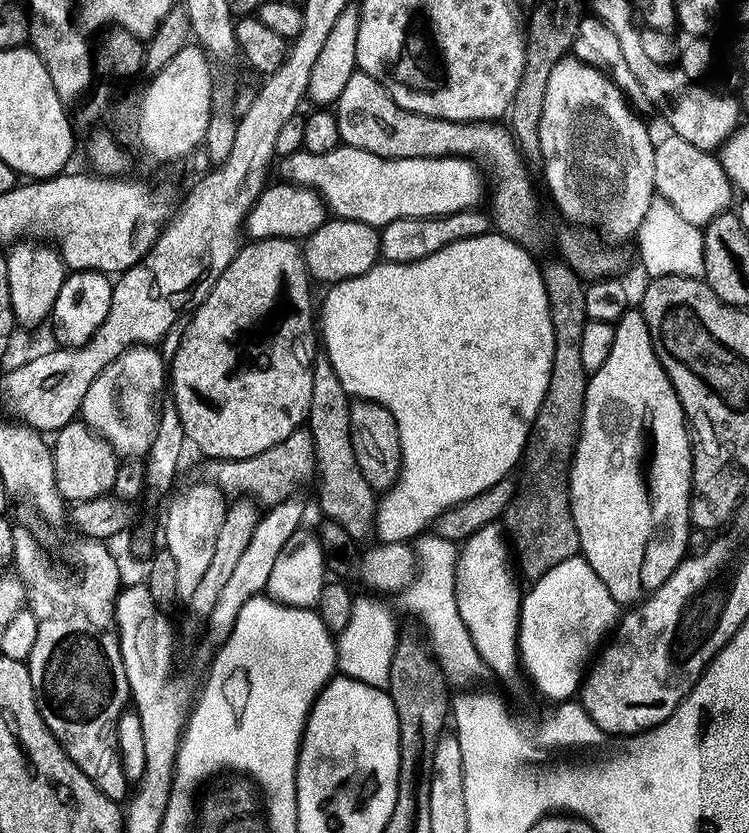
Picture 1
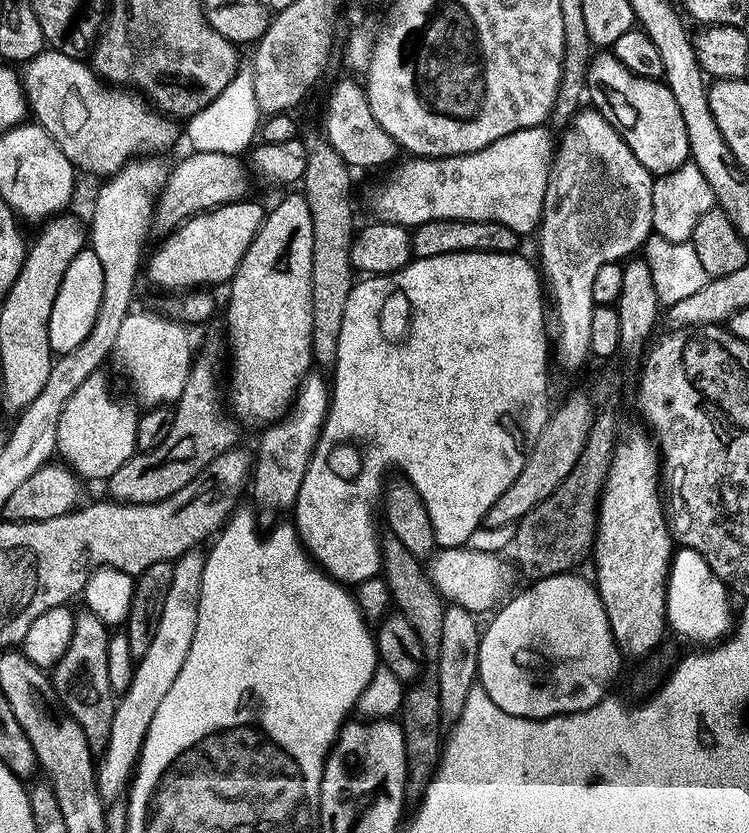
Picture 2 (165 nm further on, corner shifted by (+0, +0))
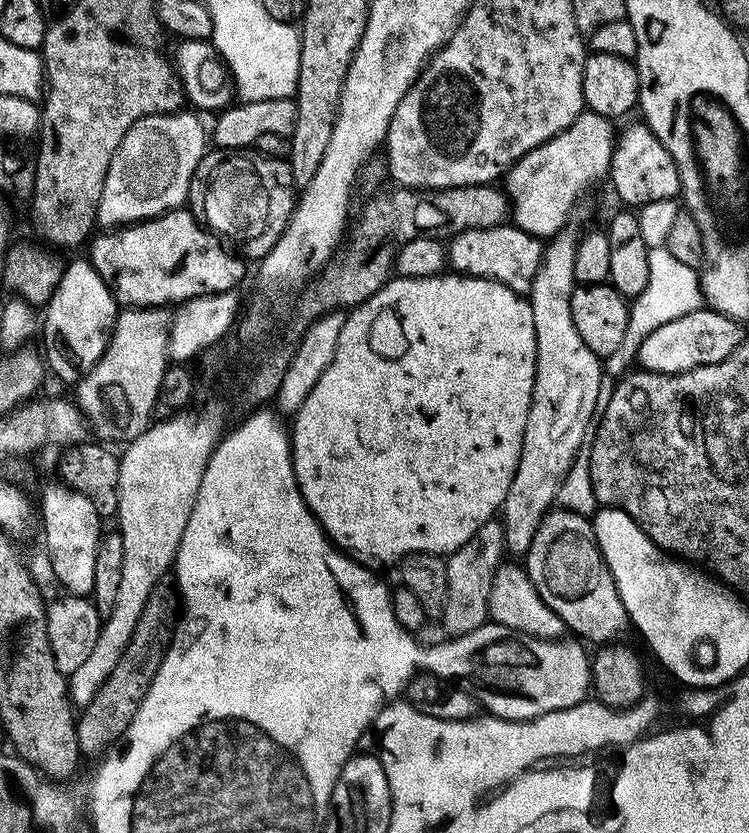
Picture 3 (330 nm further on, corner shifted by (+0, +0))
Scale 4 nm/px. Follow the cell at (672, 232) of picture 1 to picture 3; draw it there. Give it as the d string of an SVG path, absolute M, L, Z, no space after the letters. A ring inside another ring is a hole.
M668 247L649 248L650 279L646 281L646 290L631 301L628 309L628 325L626 326L627 344L633 344L637 349L643 340L658 326L666 326L666 322L674 322L705 303L704 293L700 291L700 277L697 269L686 266L686 262L678 262Z

